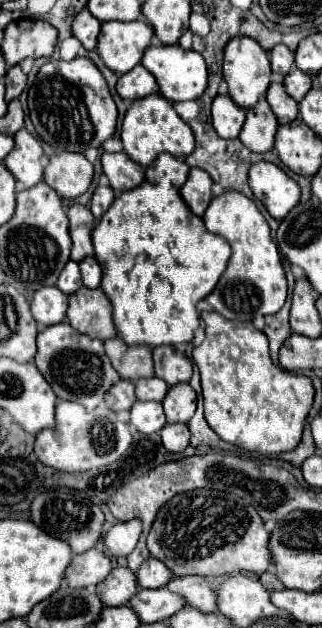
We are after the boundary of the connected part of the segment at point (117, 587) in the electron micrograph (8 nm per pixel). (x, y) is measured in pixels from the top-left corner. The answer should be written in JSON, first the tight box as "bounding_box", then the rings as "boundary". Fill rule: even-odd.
{"bounding_box":[96,567,138,607],"boundary":[[[114,567],[112,573],[96,585],[96,593],[106,607],[126,605],[128,599],[138,591],[136,575],[128,567]]]}

